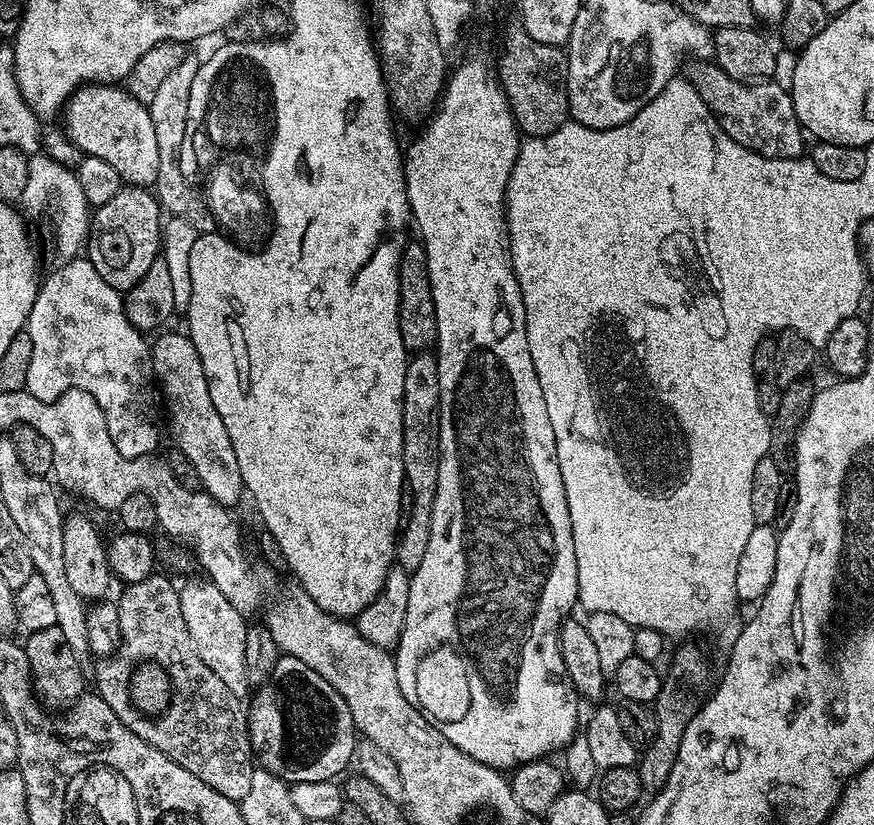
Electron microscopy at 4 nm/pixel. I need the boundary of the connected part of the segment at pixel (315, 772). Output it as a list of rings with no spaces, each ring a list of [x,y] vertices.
[[[281,655],[277,659],[272,677],[255,689],[256,697],[246,708],[248,718],[248,737],[252,743],[252,750],[259,767],[264,768],[270,774],[282,778],[287,784],[301,784],[302,782],[322,782],[323,780],[336,780],[339,772],[347,764],[353,763],[358,733],[356,723],[352,720],[350,706],[310,666],[304,662],[298,662],[293,656]]]

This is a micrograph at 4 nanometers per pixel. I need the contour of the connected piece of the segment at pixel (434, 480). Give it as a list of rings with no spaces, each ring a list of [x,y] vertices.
[[[431,351],[415,353],[409,359],[402,386],[402,466],[404,467],[404,483],[408,484],[414,494],[413,510],[404,531],[399,533],[396,541],[395,563],[411,574],[422,566],[422,557],[426,554],[426,546],[430,543],[430,522],[434,510],[434,498],[438,490],[438,462],[440,461],[440,387],[438,386],[438,366],[436,357]]]

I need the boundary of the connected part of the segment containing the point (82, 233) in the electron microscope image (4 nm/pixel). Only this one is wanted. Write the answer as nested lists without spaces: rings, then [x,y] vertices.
[[[36,154],[29,159],[28,177],[26,188],[22,197],[22,204],[28,208],[40,208],[48,200],[52,192],[52,220],[56,223],[56,248],[61,252],[61,257],[72,258],[76,252],[85,247],[90,223],[90,207],[79,185],[77,173],[59,164],[52,156]]]

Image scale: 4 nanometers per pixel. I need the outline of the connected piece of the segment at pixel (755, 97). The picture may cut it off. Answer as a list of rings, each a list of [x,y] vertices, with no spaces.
[[[696,62],[693,64],[696,65],[689,72],[686,72],[687,80],[695,86],[702,102],[706,102],[706,106],[716,116],[720,128],[726,130],[726,134],[730,138],[734,138],[734,142],[746,146],[751,152],[757,152],[766,158],[774,158],[775,160],[794,160],[805,155],[806,133],[794,114],[792,93],[785,85],[783,88],[780,84],[772,84],[773,82],[735,80],[730,78],[730,74],[723,72],[714,62]]]

